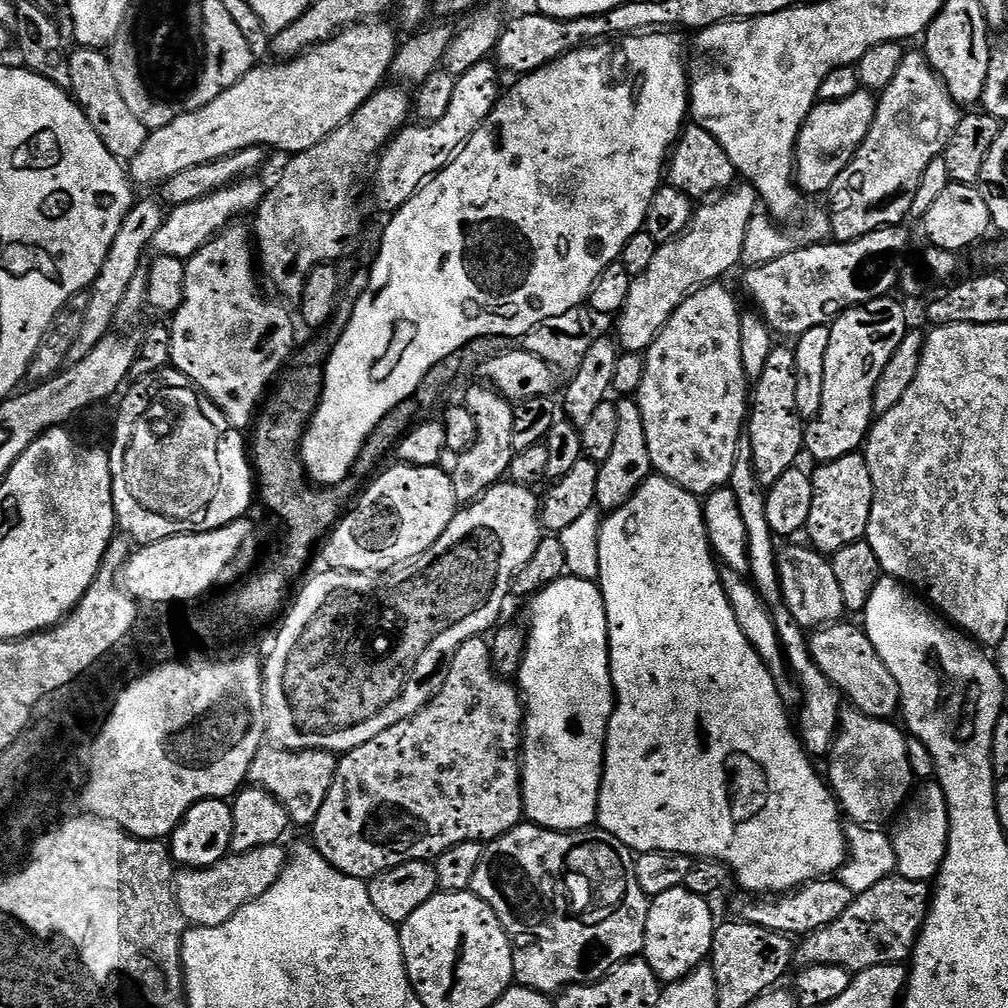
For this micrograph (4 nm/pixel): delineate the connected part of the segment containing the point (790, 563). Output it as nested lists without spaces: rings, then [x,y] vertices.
[[[792,544],[789,548],[781,547],[776,554],[776,565],[780,575],[780,589],[784,594],[784,604],[790,614],[806,630],[815,630],[843,621],[846,616],[842,589],[832,569],[832,561],[811,546],[803,548]]]

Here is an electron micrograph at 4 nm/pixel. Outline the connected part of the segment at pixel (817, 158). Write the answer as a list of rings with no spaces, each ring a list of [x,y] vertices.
[[[867,90],[850,94],[842,102],[817,103],[798,136],[796,143],[795,183],[809,197],[832,191],[834,182],[849,162],[856,157],[866,134],[870,134],[876,114],[877,97]]]

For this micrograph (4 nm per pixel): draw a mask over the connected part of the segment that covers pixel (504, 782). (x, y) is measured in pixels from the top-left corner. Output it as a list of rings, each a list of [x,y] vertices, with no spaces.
[[[475,636],[462,642],[462,646],[456,648],[452,663],[448,665],[447,670],[446,682],[422,711],[408,720],[390,726],[390,730],[382,730],[378,738],[370,738],[370,742],[362,742],[362,746],[339,757],[330,794],[326,794],[326,802],[322,802],[322,810],[318,810],[318,818],[310,826],[310,832],[316,851],[326,862],[330,862],[330,866],[334,866],[342,874],[367,882],[379,872],[385,872],[394,866],[402,866],[402,862],[431,861],[446,850],[450,850],[450,846],[458,846],[462,842],[497,840],[499,836],[506,834],[525,819],[522,787],[524,706],[519,687],[511,679],[496,675],[496,668],[492,665],[492,650],[484,636]]]

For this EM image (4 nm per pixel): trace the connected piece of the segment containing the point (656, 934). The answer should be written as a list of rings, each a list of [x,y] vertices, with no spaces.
[[[683,886],[651,897],[642,958],[665,985],[686,978],[711,957],[718,920],[712,917],[712,908],[708,904],[711,903],[705,897]]]

